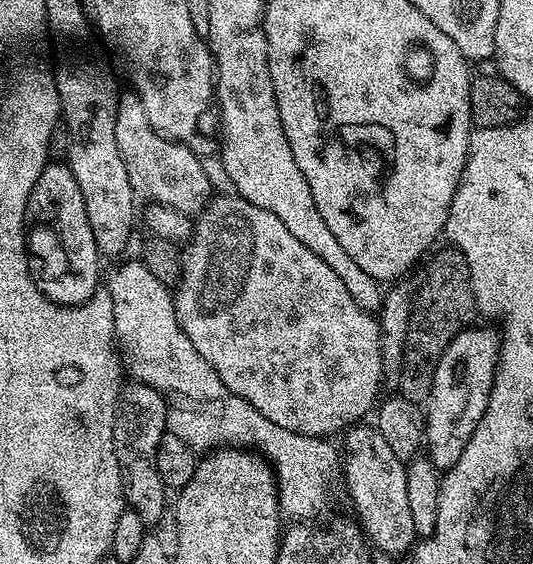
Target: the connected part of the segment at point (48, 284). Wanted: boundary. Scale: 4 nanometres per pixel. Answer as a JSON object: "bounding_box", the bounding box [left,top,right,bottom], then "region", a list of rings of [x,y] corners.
{"bounding_box":[26,161,100,307],"region":[[[50,161],[46,168],[36,177],[36,185],[26,204],[26,249],[29,255],[30,275],[34,284],[54,303],[65,307],[80,307],[87,303],[94,291],[99,290],[98,259],[100,252],[96,245],[96,237],[92,237],[92,225],[88,225],[88,209],[84,209],[84,193],[80,193],[80,185],[76,185],[76,177],[72,173],[69,162]]]}

